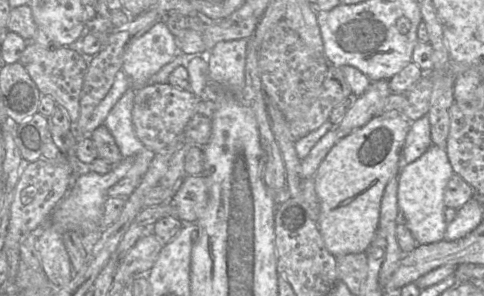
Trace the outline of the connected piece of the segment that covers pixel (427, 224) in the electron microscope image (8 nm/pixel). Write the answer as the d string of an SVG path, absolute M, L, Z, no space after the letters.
M433 144L417 160L401 167L398 173L398 208L417 244L431 244L444 239L448 225L444 216L444 191L453 174L446 149Z

